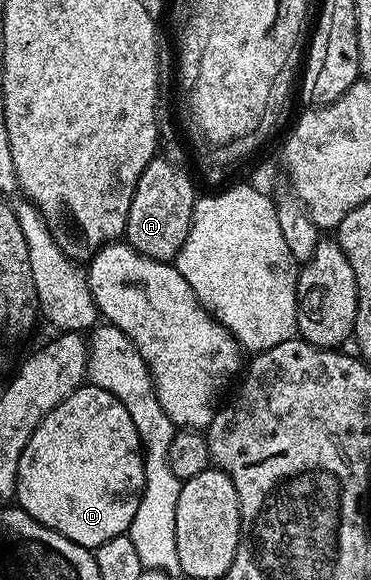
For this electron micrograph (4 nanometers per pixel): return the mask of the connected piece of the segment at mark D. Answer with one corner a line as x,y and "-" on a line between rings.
92,382
83,383
68,398
64,398
56,405
53,410
47,414
36,426
32,438
28,438
28,446
24,446
24,454
20,454
20,470
18,471
18,491
16,493
17,507
23,512
27,512
36,522
40,522
46,528
51,528
53,532
58,532
64,538
76,542
82,548
95,549
100,547
108,538
127,535
132,526
132,518
136,518
136,506
142,497
142,488
146,485
144,482
144,462
142,461
142,443
136,434
136,426
132,423
132,414
124,410
124,402
116,398
108,390
96,386

